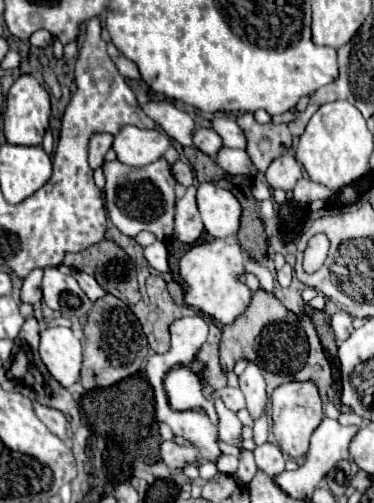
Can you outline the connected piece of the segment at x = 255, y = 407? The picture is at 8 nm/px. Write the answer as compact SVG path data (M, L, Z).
M249 363L245 373L239 377L239 389L245 395L247 401L247 411L251 413L253 419L259 419L267 407L267 391L265 391L265 379L259 371L257 365Z

